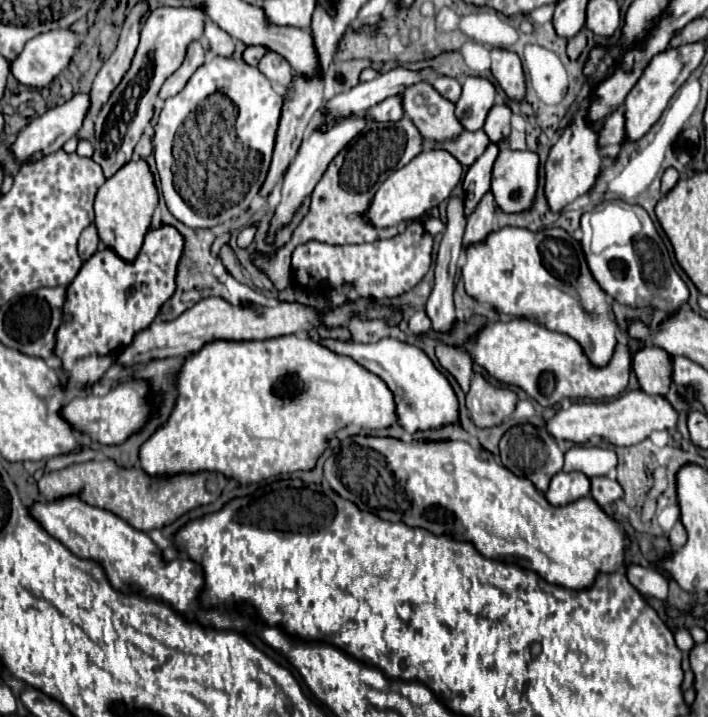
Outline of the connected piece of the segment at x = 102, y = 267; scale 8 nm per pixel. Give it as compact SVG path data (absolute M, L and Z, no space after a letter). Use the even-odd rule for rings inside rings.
M161 224L145 234L139 256L133 262L123 260L109 246L99 248L83 262L75 280L67 286L63 322L57 328L55 356L67 374L65 390L87 390L117 362L117 350L123 350L133 338L147 330L157 318L161 306L175 292L177 266L183 256L183 236L175 226Z

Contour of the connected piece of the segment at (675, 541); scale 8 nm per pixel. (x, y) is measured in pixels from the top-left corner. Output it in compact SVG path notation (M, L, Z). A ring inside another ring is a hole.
M677 522L673 526L673 530L669 532L669 540L671 540L671 546L673 548L681 548L687 542L687 532L685 532L685 528L683 528L681 522Z

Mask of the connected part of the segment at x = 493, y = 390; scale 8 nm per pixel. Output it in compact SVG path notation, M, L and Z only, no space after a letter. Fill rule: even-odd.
M475 374L471 390L467 392L467 410L475 426L499 426L503 418L511 416L517 404L517 394L509 388L493 386L483 374Z

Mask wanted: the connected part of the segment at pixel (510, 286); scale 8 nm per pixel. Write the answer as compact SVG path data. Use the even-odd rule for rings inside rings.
M511 226L493 230L485 240L465 248L461 276L467 294L479 302L491 304L499 314L531 318L575 338L595 366L605 366L611 360L619 326L605 302L603 290L593 276L589 278L579 242L573 242L565 230L549 228L531 232Z

